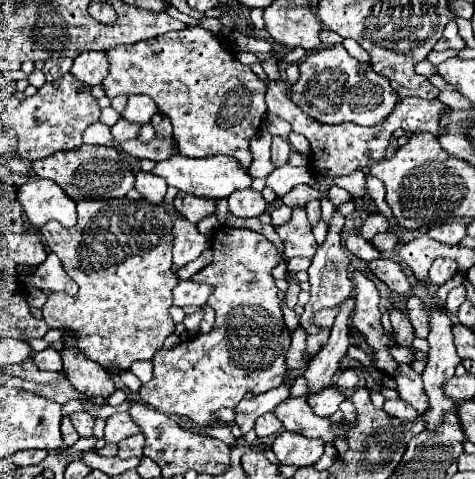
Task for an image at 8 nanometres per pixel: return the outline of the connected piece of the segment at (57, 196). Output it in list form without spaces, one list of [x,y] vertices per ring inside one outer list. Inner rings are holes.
[[[29,180],[19,186],[16,198],[35,228],[41,228],[49,220],[57,220],[65,228],[77,222],[75,202],[53,180]]]

